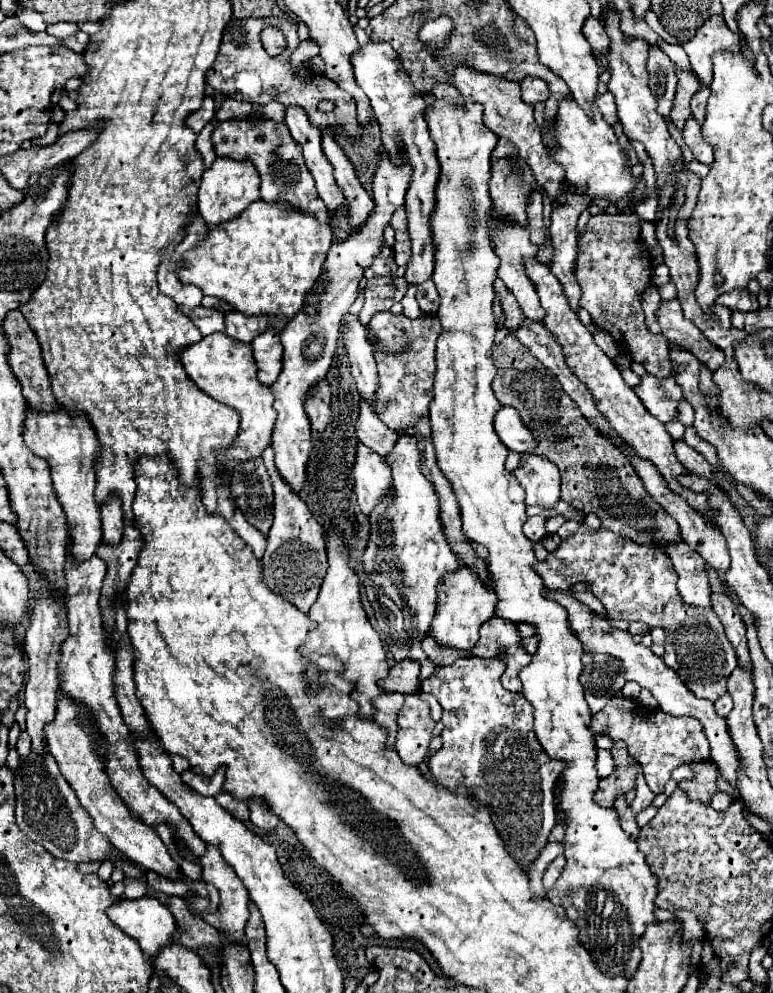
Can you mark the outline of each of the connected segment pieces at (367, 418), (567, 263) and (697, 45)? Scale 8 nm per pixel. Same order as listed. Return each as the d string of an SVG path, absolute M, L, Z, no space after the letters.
M361 401L361 413L355 423L355 431L357 439L369 449L373 449L377 455L381 455L383 459L393 451L399 437L399 433L387 429L381 423L381 419L371 411L371 407L365 401Z
M567 183L563 185L565 203L553 205L551 215L551 243L553 243L553 261L551 273L563 283L565 295L573 309L579 307L579 283L571 273L571 265L577 255L577 219L579 215L593 203L587 195L575 195L567 191Z
M713 15L705 21L701 31L697 31L697 35L683 45L683 49L689 55L691 69L701 79L701 85L707 87L711 83L711 75L713 75L711 55L719 49L729 49L729 51L737 53L739 43L741 43L741 37L737 33L729 31L723 17Z

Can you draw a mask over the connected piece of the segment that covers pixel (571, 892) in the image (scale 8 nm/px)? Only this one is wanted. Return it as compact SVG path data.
M435 101L435 105L429 107L425 115L427 115L431 139L437 149L437 159L441 165L441 175L437 183L437 207L431 219L433 239L437 247L433 283L441 295L441 307L437 311L437 317L443 327L437 339L437 371L433 383L433 403L429 405L437 463L439 469L445 473L445 477L451 481L453 491L457 495L465 535L471 541L481 543L489 549L487 565L499 597L495 615L511 623L529 623L537 629L537 635L541 637L539 649L533 655L531 665L521 669L521 681L523 681L525 699L533 705L537 741L551 759L565 763L565 769L561 771L559 777L559 793L555 795L555 801L557 801L557 823L565 825L565 837L561 843L567 863L561 877L547 891L547 897L553 903L565 907L569 919L577 923L581 943L589 949L597 965L601 965L601 971L605 971L607 975L631 975L637 969L637 963L641 961L639 939L645 927L657 921L653 915L655 909L653 899L657 897L657 885L655 885L657 879L653 879L653 873L645 865L645 855L641 855L637 843L629 839L621 829L615 809L601 807L593 801L593 795L599 785L599 777L595 769L595 759L597 759L595 737L593 731L589 729L591 711L583 697L583 687L579 683L579 675L583 669L581 663L583 647L581 641L573 635L573 631L569 631L565 609L559 603L545 599L543 595L545 585L541 583L537 571L533 571L533 563L537 563L531 547L533 543L521 531L523 523L527 521L525 501L523 501L525 491L519 487L515 475L505 471L505 459L509 449L501 443L501 439L493 429L495 413L501 409L501 403L495 399L491 389L497 369L493 367L493 361L489 357L493 337L497 331L495 315L493 315L493 299L495 299L493 281L497 277L499 263L489 243L487 215L491 207L491 197L489 197L491 151L497 145L497 135L493 135L493 131L489 131L483 125L481 107L469 101L465 101L463 107L451 105L447 101Z

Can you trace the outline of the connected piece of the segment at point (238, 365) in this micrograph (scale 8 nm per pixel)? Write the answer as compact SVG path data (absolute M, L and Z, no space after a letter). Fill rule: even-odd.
M213 333L203 337L199 343L181 351L181 361L195 381L195 385L213 397L219 403L233 407L241 413L241 427L237 439L219 455L219 465L231 463L245 463L251 459L259 459L261 451L271 443L271 429L275 423L275 409L273 409L273 393L259 383L257 379L257 363L253 359L253 349L247 343L237 343L229 339L225 333Z

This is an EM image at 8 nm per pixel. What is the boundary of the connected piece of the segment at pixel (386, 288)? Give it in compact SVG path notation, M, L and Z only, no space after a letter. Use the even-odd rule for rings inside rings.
M383 243L379 255L375 255L373 263L369 267L365 267L365 271L363 271L363 277L365 277L365 293L363 293L365 305L363 305L363 311L359 313L359 321L367 327L371 345L377 343L377 335L369 327L371 317L379 311L391 309L391 305L401 301L405 291L407 291L405 279L403 277L397 279L395 271L397 271L397 265L395 265L395 259L393 259L393 249Z

